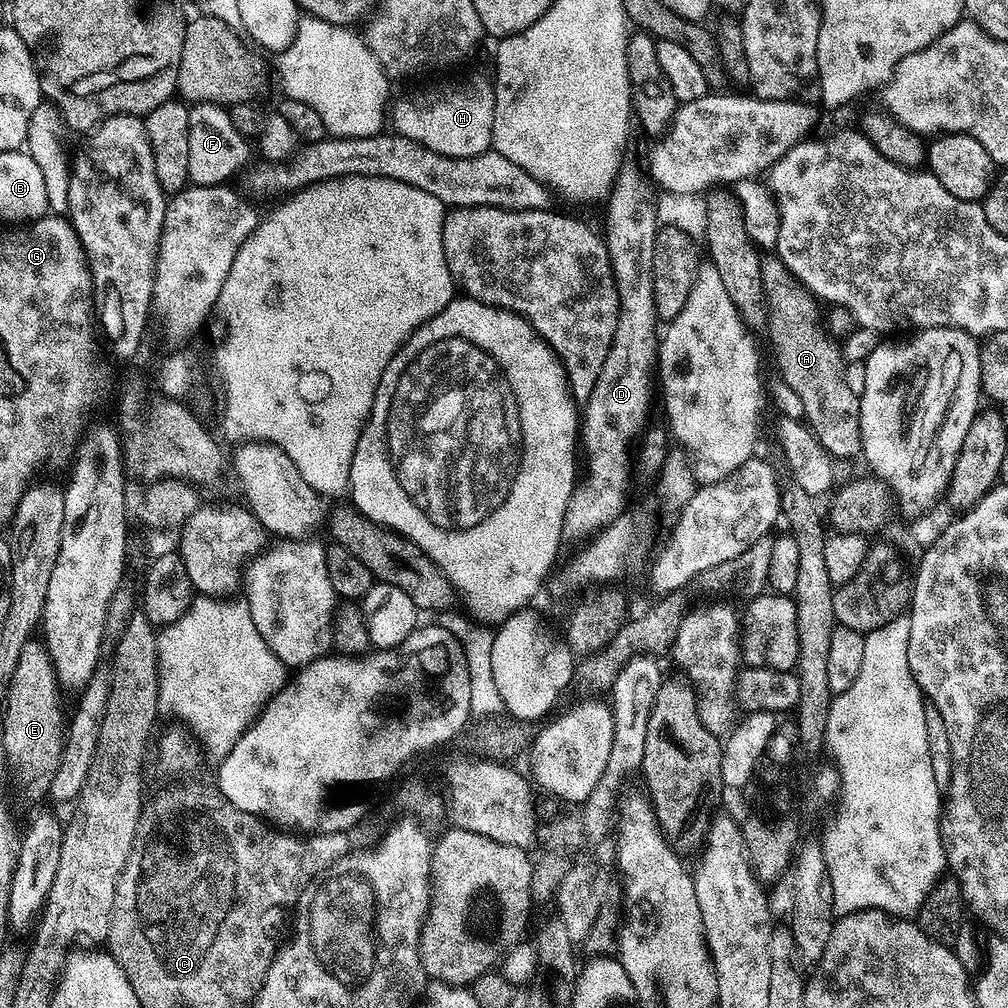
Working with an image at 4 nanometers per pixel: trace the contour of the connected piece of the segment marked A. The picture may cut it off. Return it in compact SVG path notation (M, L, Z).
M768 254L761 259L762 286L766 290L766 302L768 303L768 327L766 334L770 336L772 348L776 351L776 364L780 367L780 380L798 398L802 398L802 410L804 420L818 442L829 456L848 460L851 456L859 457L862 452L862 438L860 437L860 397L855 396L853 391L846 386L844 381L844 366L842 365L842 354L838 344L831 335L822 328L818 328L821 305L815 296L807 288L792 277L788 268L775 254Z

